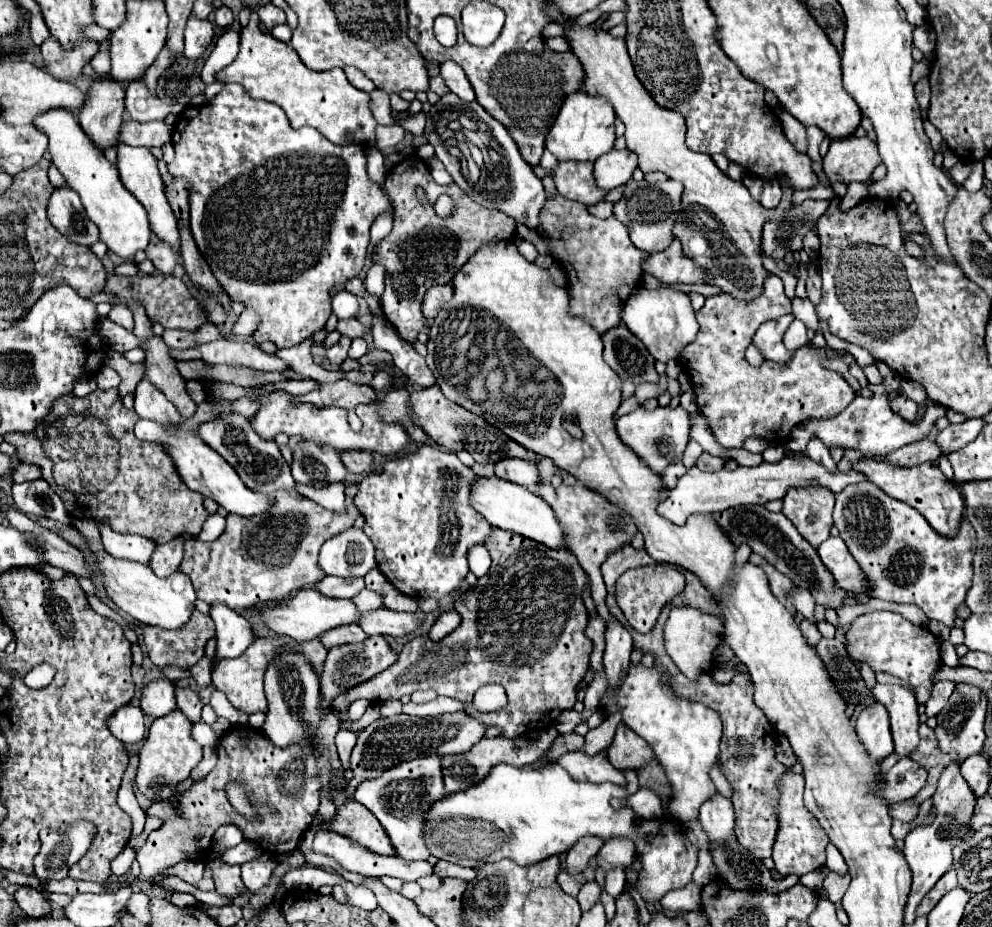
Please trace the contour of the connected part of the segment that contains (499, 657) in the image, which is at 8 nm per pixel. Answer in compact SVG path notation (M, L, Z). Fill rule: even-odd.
M493 528L489 540L485 540L485 548L493 558L489 572L479 578L467 590L467 594L453 598L453 606L461 614L461 624L439 642L431 642L419 636L407 642L391 668L339 696L335 700L337 712L347 712L349 704L357 698L367 698L373 704L379 704L389 698L411 696L415 690L433 688L439 696L449 696L463 702L465 710L469 710L469 714L473 718L479 718L483 724L503 728L505 738L517 738L553 726L563 710L573 708L573 704L577 702L577 686L589 670L593 650L591 640L585 638L587 614L581 598L581 592L587 586L589 578L585 576L573 552L551 550L519 534ZM485 684L501 684L505 688L507 704L501 710L479 712L473 708L473 696Z

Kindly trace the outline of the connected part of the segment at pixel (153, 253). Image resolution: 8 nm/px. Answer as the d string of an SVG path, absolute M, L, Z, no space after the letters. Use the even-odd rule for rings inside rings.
M151 242L149 248L145 250L145 254L147 254L147 260L151 260L153 266L161 274L171 274L175 270L175 266L179 264L175 254L173 254L173 250L167 244L163 244L163 242L157 242L157 244Z

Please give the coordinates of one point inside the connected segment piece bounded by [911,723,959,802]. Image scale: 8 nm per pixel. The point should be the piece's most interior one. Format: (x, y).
(927, 754)

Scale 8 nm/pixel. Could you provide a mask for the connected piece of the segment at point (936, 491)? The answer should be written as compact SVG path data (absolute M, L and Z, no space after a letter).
M861 458L855 466L855 470L863 472L867 480L877 484L885 494L889 494L895 500L901 500L909 506L913 506L919 514L925 516L925 520L931 524L931 528L947 538L953 538L959 532L959 524L963 520L965 512L965 500L961 492L955 488L953 482L949 482L939 468L931 468L931 464L921 464L915 468L897 468L883 460L867 460Z

